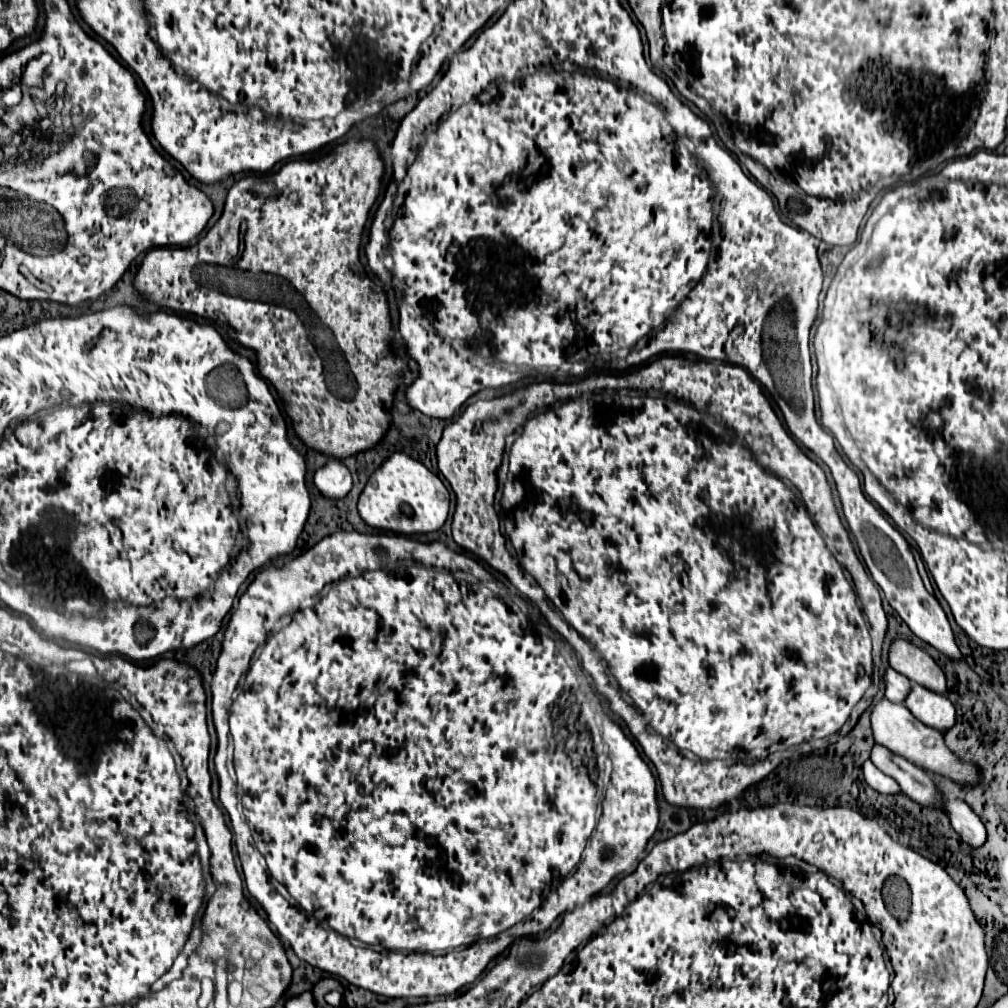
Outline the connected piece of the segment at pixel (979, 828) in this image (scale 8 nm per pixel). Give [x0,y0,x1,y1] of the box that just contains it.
[945,799,987,847]

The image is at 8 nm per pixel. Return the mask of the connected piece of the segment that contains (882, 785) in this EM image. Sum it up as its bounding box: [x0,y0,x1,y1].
[863,761,901,795]

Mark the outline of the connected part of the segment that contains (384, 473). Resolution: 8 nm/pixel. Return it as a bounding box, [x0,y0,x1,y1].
[359,453,449,535]

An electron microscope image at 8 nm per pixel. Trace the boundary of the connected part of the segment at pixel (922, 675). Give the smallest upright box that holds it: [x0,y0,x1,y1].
[889,639,947,693]

